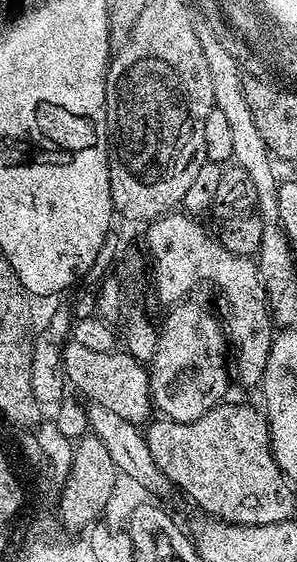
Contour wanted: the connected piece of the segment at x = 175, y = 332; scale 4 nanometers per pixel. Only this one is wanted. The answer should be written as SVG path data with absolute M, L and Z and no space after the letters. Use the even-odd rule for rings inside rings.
M184 300L172 305L163 322L158 327L157 350L149 363L151 382L151 400L156 411L160 410L164 419L172 422L192 422L228 397L227 370L229 374L229 339L225 326L218 317L215 318L199 302Z

